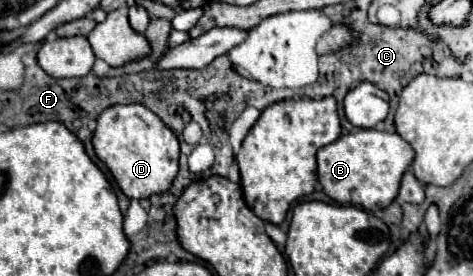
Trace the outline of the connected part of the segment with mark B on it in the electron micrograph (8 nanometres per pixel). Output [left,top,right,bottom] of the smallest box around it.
[319,129,413,211]

